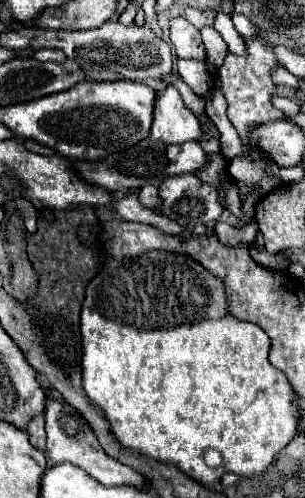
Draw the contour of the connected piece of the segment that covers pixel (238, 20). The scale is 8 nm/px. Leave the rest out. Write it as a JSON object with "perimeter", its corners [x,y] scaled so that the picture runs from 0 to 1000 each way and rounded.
{"perimeter":[[[764,32],[764,48],[770,48],[770,56],[777,56],[797,72],[810,72],[810,76],[843,72],[843,56],[836,56],[803,32]]]}

